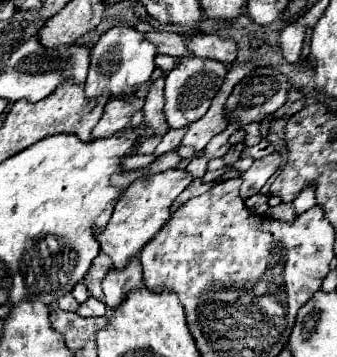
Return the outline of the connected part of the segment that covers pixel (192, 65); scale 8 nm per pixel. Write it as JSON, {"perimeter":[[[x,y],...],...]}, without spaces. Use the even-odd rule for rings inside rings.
{"perimeter":[[[182,56],[176,58],[176,66],[166,74],[166,120],[170,128],[180,128],[196,122],[206,114],[210,108],[212,98],[216,96],[218,88],[222,86],[222,80],[226,76],[226,66],[218,60],[208,58],[196,58],[196,56]]]}

